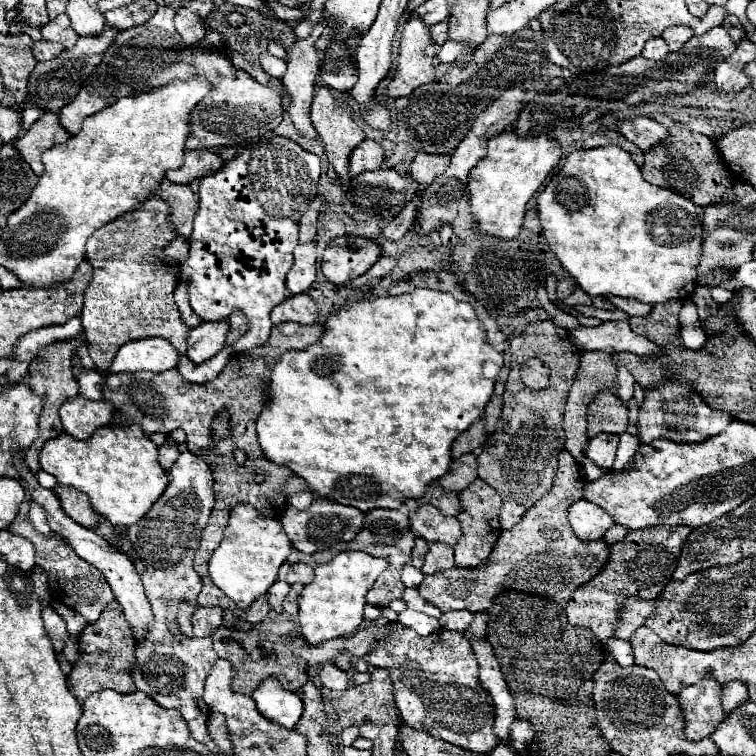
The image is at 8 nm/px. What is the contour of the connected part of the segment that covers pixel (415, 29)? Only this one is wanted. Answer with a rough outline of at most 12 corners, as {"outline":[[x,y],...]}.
{"outline":[[416,16],[404,22],[388,96],[434,82],[436,44]]}

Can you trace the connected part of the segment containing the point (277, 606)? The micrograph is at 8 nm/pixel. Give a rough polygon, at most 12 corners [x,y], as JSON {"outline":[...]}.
{"outline":[[274,582],[268,590],[268,602],[274,612],[282,612],[290,584]]}

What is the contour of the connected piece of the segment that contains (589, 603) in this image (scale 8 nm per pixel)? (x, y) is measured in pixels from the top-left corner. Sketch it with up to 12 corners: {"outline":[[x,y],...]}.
{"outline":[[688,526],[628,532],[576,588],[572,626],[612,638],[628,596],[672,580]]}

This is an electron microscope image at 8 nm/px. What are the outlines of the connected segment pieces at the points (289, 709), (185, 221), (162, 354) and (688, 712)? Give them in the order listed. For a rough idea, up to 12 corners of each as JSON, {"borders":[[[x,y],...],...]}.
{"borders":[[[276,678],[254,690],[258,712],[284,728],[302,716],[302,698]],[[166,178],[158,194],[178,234],[190,238],[198,194]],[[162,338],[124,344],[108,372],[166,372],[178,354]],[[702,680],[676,694],[684,738],[698,742],[724,718],[722,684]]]}

